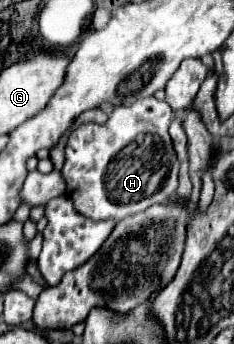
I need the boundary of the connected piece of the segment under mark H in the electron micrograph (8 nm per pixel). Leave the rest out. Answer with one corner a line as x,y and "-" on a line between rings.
155,97
115,107
105,125
85,123
71,131
65,149
63,177
75,209
91,219
123,219
155,203
171,199
177,191
179,161
167,133
173,109

